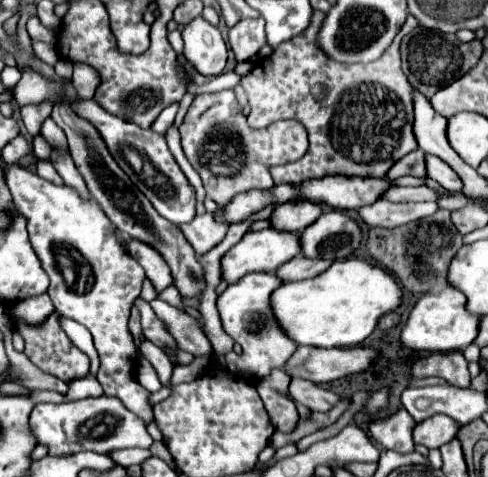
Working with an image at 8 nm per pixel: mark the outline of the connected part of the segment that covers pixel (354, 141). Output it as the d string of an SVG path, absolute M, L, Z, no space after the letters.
M312 10L310 24L304 32L298 36L282 42L268 58L260 60L258 66L244 76L242 86L248 94L250 114L248 114L248 126L250 128L266 128L276 120L300 120L310 136L310 148L308 152L294 164L286 166L274 166L270 168L274 184L292 184L300 186L314 178L344 174L344 176L386 176L392 162L398 162L402 156L414 152L418 148L418 142L412 132L414 122L414 104L412 104L412 84L408 82L406 74L400 68L400 42L402 38L412 32L418 22L416 18L408 16L408 20L402 26L402 32L394 38L392 46L372 64L352 64L352 66L340 66L340 62L332 62L322 54L322 50L316 46L316 34L320 28L320 22L324 20L324 12Z

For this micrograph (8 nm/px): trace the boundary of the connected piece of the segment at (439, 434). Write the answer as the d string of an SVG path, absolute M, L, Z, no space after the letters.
M436 414L420 424L416 424L414 428L414 442L422 444L426 448L440 448L446 442L450 442L452 438L456 438L458 430L462 428L460 422L448 418L446 414Z

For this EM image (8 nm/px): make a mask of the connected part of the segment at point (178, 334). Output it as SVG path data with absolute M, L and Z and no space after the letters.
M154 298L150 302L150 306L156 312L156 316L168 326L168 330L172 330L172 336L176 338L176 342L180 344L182 350L186 350L194 356L212 354L212 346L208 342L206 334L200 330L198 322L190 314L184 314L174 306L168 306L160 298Z

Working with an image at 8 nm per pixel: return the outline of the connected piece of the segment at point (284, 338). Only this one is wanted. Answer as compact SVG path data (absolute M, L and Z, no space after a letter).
M252 272L240 278L236 284L230 284L224 294L218 298L218 312L224 324L224 330L228 336L232 336L234 342L242 346L242 354L238 356L238 374L246 378L266 378L274 368L284 370L284 364L290 360L292 352L298 348L292 338L284 332L284 328L278 324L272 306L270 296L272 292L282 284L280 278L272 272Z

